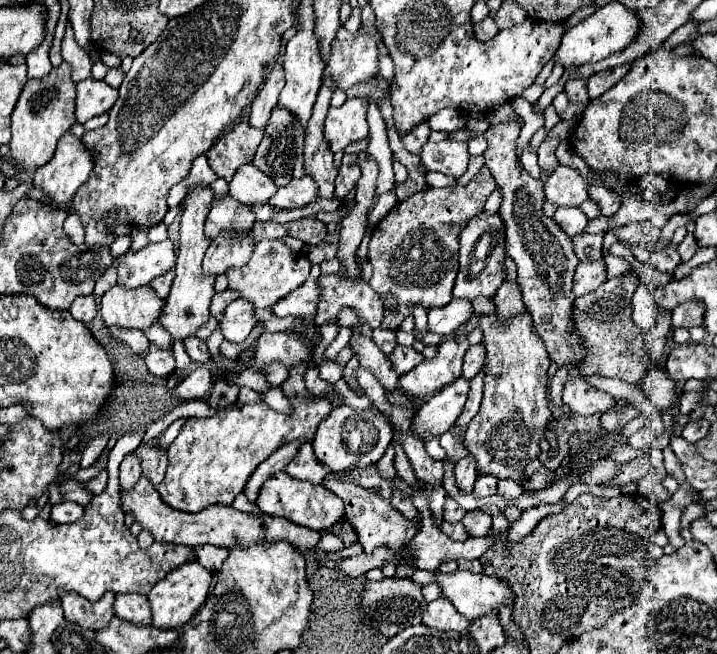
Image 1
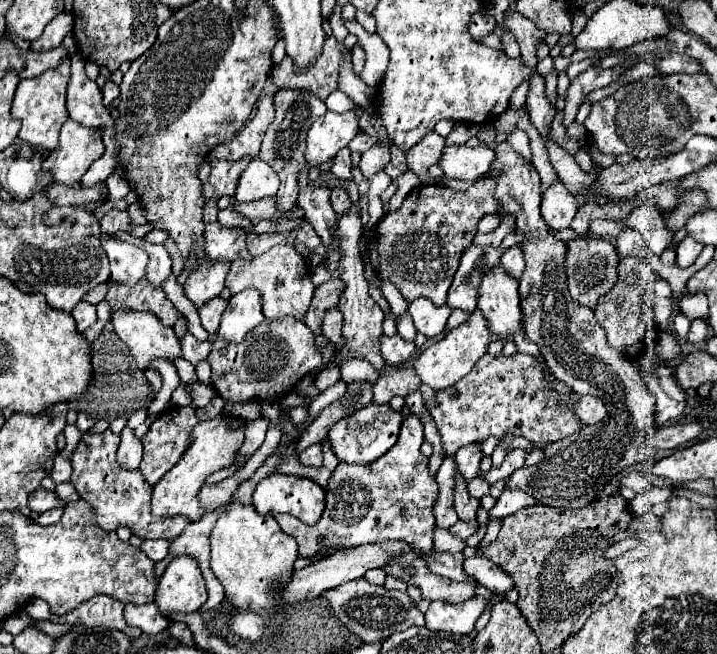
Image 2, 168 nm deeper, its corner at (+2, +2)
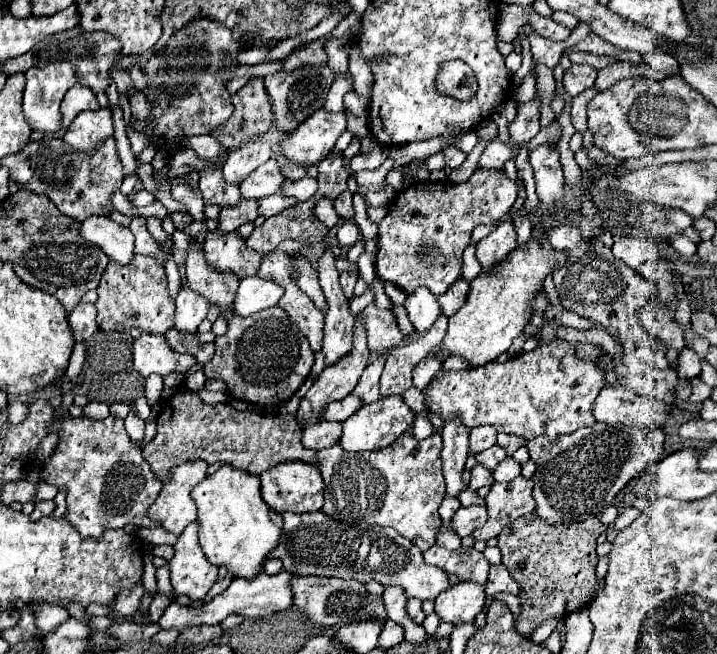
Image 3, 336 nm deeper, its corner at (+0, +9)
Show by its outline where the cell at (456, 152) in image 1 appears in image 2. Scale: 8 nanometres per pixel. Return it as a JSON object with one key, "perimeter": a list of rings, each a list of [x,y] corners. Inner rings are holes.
{"perimeter":[[[453,145],[445,147],[439,165],[445,171],[445,177],[475,181],[477,177],[485,175],[491,169],[493,161],[495,161],[495,151],[489,145],[479,145],[473,149],[465,145]]]}

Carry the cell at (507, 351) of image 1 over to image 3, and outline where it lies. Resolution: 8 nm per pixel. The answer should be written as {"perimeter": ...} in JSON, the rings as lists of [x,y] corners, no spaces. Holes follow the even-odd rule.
{"perimeter":[[[503,220],[495,226],[495,230],[489,236],[485,236],[477,244],[477,258],[483,266],[483,270],[489,272],[491,268],[495,268],[503,260],[507,260],[515,248],[517,248],[517,236],[513,230],[513,222]]]}

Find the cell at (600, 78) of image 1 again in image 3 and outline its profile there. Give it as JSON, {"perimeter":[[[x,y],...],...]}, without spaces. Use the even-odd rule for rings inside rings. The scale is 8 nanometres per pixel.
{"perimeter":[[[579,64],[579,66],[571,66],[565,76],[563,76],[563,86],[565,90],[575,98],[577,94],[581,94],[583,90],[591,88],[595,84],[597,78],[597,70],[587,66],[587,64]]]}

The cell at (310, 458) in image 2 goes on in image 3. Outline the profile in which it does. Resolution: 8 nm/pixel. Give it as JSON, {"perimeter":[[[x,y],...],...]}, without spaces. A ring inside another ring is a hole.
{"perimeter":[[[319,422],[313,426],[307,426],[303,430],[303,446],[309,450],[325,450],[327,446],[339,443],[341,438],[341,422]]]}

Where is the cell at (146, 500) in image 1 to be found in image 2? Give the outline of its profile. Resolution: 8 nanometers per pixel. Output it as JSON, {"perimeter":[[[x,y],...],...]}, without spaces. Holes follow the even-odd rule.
{"perimeter":[[[85,433],[71,455],[73,475],[69,483],[77,489],[79,497],[91,505],[95,511],[95,525],[105,531],[117,531],[119,527],[129,527],[133,535],[141,539],[175,539],[187,525],[183,517],[169,517],[169,519],[155,519],[151,515],[151,491],[153,487],[143,479],[139,471],[123,469],[117,459],[119,435],[111,433]]]}

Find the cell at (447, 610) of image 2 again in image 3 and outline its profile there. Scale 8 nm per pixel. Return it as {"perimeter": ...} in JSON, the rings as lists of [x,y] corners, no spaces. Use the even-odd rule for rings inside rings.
{"perimeter":[[[459,582],[435,598],[435,612],[441,622],[473,622],[485,606],[485,586],[475,582]]]}

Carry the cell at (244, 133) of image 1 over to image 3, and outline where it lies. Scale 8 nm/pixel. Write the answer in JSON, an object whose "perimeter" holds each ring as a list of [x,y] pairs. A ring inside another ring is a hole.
{"perimeter":[[[209,166],[199,172],[199,190],[203,194],[205,204],[219,204],[219,206],[233,206],[239,202],[241,192],[239,184],[223,182],[221,166]]]}

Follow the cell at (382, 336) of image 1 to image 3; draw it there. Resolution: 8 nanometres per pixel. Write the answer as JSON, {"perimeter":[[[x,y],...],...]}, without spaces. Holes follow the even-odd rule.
{"perimeter":[[[359,316],[355,320],[355,328],[353,328],[353,348],[351,348],[351,354],[347,354],[347,358],[341,358],[337,364],[333,366],[327,366],[313,382],[313,386],[309,388],[309,392],[303,396],[301,404],[299,404],[299,410],[297,410],[297,420],[299,422],[307,422],[307,424],[315,424],[319,420],[319,414],[323,410],[323,406],[331,400],[341,400],[345,398],[353,388],[355,388],[355,382],[359,382],[363,370],[367,368],[367,362],[369,362],[369,348],[367,348],[367,334],[363,330],[363,322],[359,322]]]}

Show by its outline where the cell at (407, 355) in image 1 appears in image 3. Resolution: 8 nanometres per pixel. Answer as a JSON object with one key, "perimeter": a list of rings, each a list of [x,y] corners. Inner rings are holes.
{"perimeter":[[[373,302],[361,312],[367,328],[369,350],[383,354],[397,346],[403,340],[403,334],[397,328],[397,320],[393,310],[381,310]]]}

